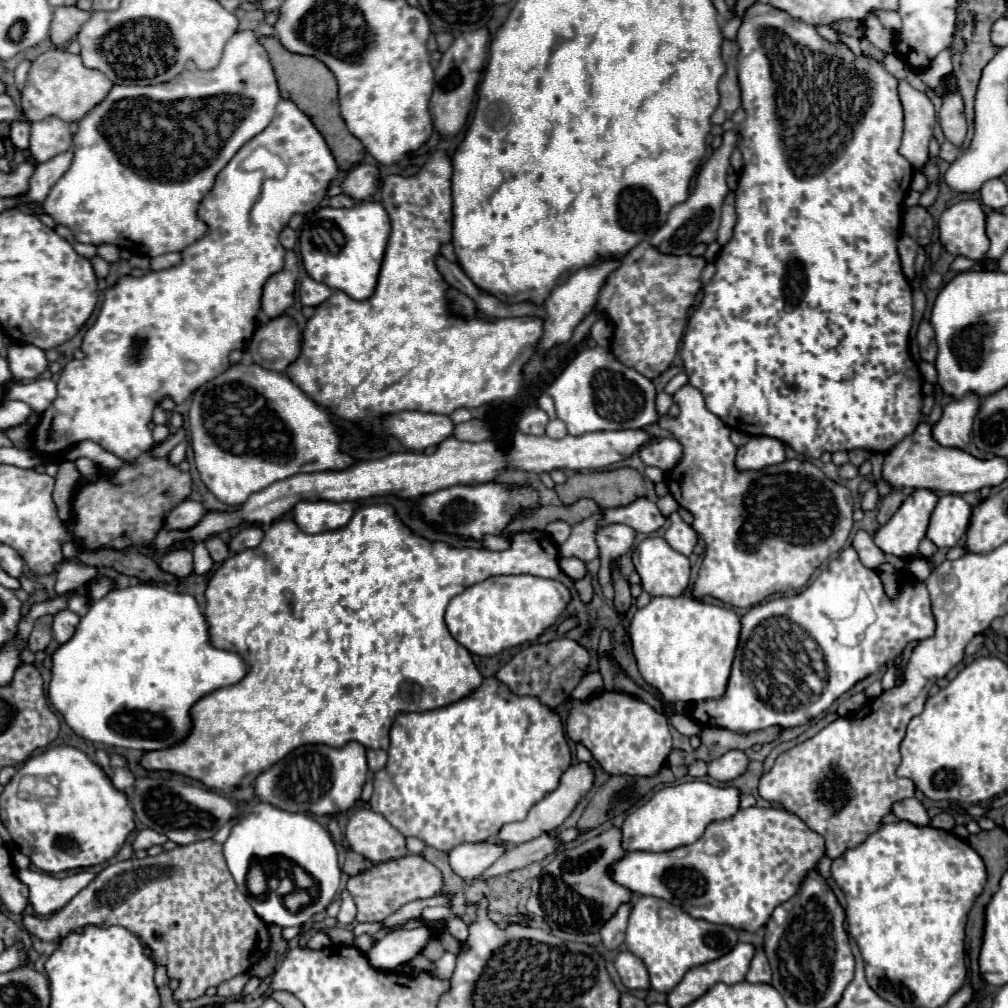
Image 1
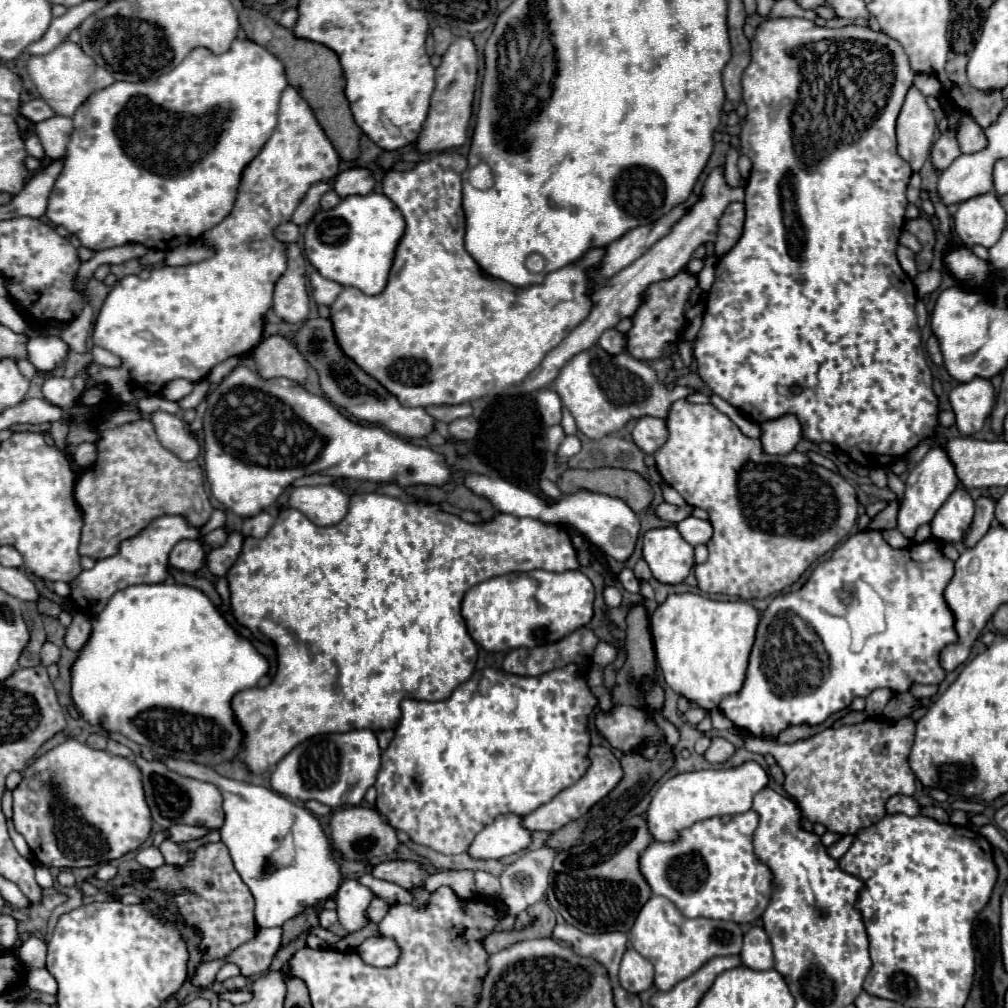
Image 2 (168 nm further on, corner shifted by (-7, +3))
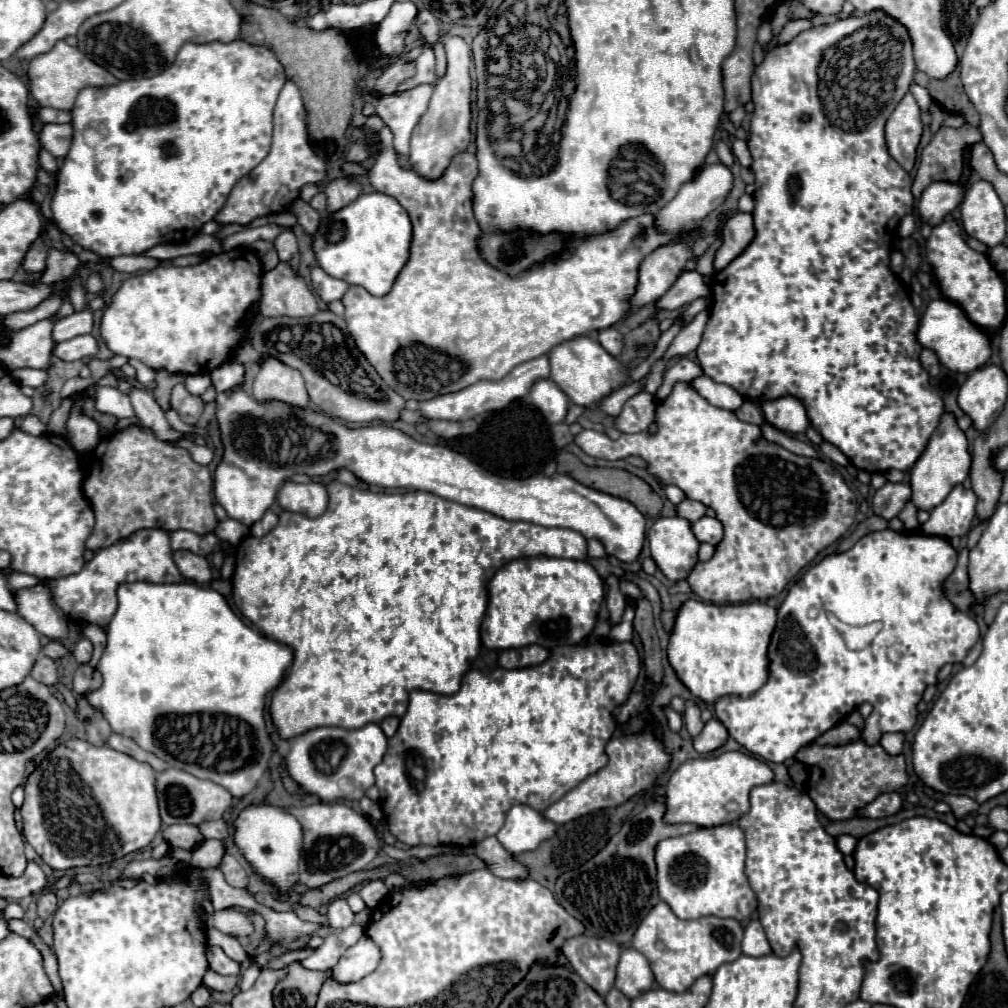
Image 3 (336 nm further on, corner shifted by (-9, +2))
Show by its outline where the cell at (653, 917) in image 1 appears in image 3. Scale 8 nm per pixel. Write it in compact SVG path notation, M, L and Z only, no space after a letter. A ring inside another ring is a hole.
M659 902L643 918L631 942L649 960L655 980L663 990L685 992L699 976L713 974L717 966L737 960L741 956L741 940L743 926L737 920L717 916L681 920L665 902Z

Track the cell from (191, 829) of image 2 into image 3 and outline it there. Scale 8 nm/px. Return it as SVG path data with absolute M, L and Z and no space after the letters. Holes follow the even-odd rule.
M213 820L213 822L203 822L199 824L199 830L205 838L217 838L217 840L223 840L229 832L227 824L223 820Z

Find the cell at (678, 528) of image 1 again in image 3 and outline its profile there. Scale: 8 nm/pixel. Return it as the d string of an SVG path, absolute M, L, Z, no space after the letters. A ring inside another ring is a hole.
M703 516L697 522L693 522L691 530L693 530L693 534L699 542L707 542L707 544L713 544L713 546L723 538L721 522L717 518L709 518L709 516Z

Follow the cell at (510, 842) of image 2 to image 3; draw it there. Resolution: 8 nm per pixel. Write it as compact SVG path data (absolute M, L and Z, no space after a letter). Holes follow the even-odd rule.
M519 804L507 812L503 828L495 834L499 844L511 852L521 854L527 850L535 850L543 840L555 834L555 824L545 820L541 812L531 806Z

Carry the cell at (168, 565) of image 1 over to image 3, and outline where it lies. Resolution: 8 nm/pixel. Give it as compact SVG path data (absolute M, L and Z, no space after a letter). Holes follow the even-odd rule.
M177 550L177 552L173 552L173 560L185 578L195 580L195 582L211 580L211 566L209 566L207 558L193 554L189 550Z

